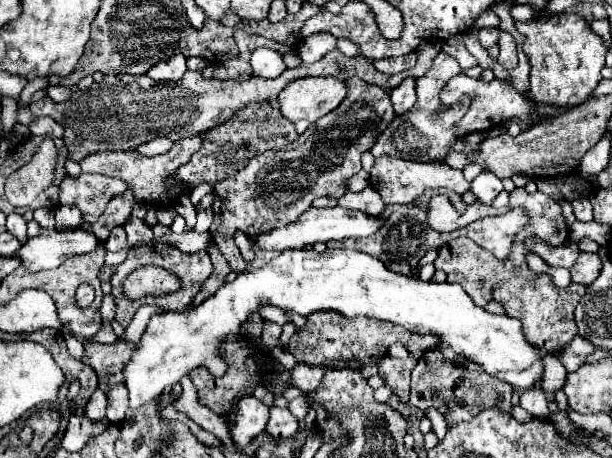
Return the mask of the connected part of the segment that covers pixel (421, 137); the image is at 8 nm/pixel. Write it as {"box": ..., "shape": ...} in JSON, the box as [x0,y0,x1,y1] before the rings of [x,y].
{"box":[370,52,462,162],"shape":[[[440,52],[430,72],[416,80],[416,104],[406,114],[396,116],[396,120],[388,124],[388,128],[378,136],[370,152],[374,156],[396,156],[414,162],[444,162],[446,156],[452,152],[452,142],[458,138],[454,136],[454,128],[458,126],[462,116],[454,114],[452,106],[444,106],[440,102],[440,92],[446,86],[446,80],[458,74],[462,74],[460,64],[452,56],[446,56],[446,52]]]}

